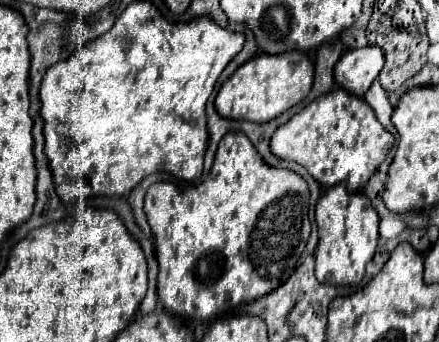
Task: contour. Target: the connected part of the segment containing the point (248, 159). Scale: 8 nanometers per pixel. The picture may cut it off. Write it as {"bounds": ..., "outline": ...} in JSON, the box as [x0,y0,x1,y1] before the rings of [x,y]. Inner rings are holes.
{"bounds":[145,132,311,320],"outline":[[[229,132],[221,140],[215,162],[202,183],[183,190],[171,182],[149,186],[145,214],[153,230],[159,262],[159,302],[173,314],[197,320],[207,320],[231,306],[247,304],[281,286],[297,268],[311,232],[307,182],[297,172],[267,166],[243,132]]]}

